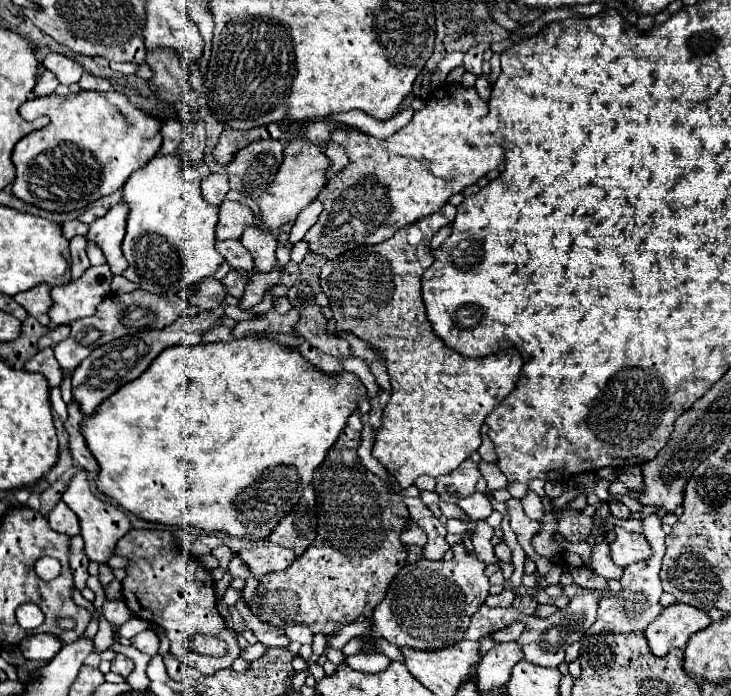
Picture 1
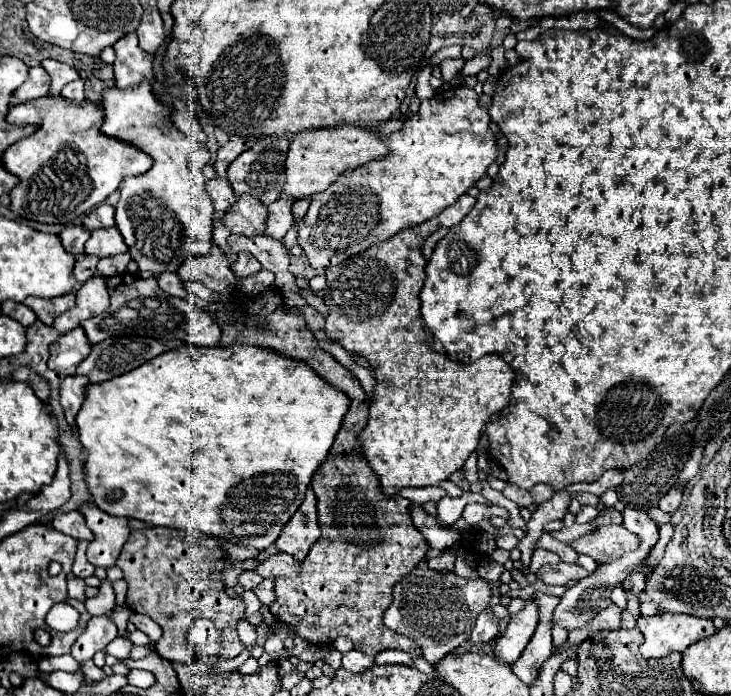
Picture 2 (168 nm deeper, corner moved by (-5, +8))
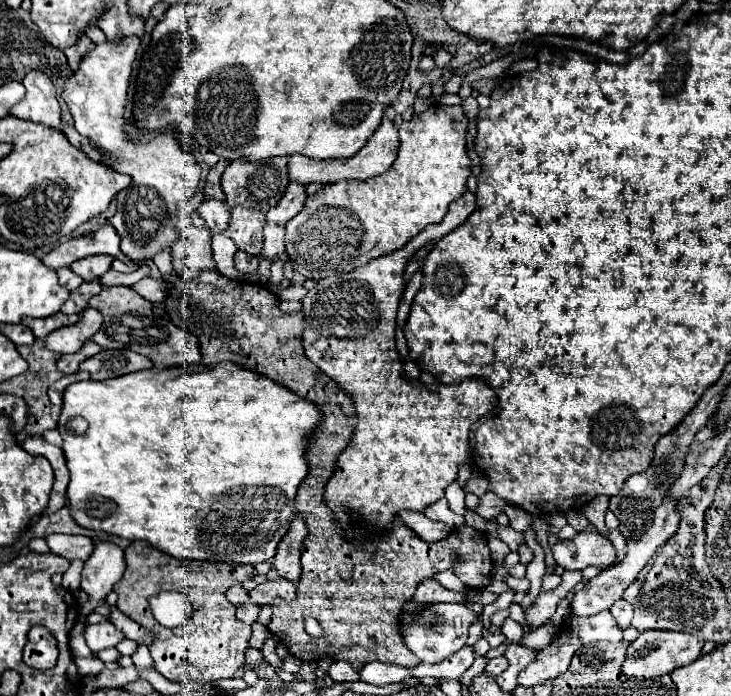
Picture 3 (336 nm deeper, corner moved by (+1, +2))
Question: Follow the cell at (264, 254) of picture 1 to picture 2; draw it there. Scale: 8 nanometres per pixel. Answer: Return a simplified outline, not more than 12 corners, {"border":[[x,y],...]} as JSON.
{"border":[[290,197],[268,207],[264,235],[282,239],[292,227]]}

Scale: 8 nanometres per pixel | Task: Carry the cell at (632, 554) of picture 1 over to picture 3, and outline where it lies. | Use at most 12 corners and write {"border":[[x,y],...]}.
{"border":[[580,531],[552,545],[562,569],[610,567],[616,551],[600,533]]}

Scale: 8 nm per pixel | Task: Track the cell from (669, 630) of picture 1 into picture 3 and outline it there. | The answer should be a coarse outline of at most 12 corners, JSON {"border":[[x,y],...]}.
{"border":[[644,631],[628,645],[622,673],[656,679],[700,657],[688,633]]}

